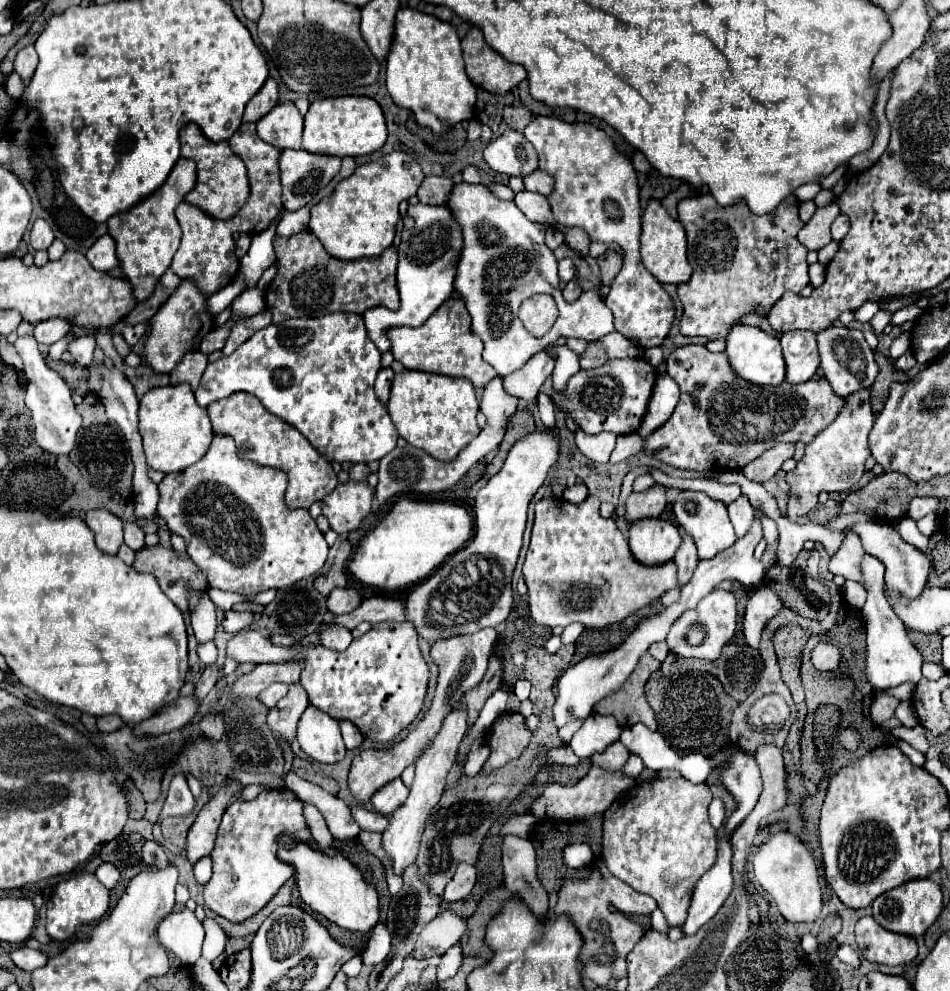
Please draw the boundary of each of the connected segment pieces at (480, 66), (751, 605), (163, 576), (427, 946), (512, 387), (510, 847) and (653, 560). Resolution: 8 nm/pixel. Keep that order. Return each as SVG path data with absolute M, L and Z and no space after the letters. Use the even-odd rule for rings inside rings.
M477 26L467 32L467 36L461 40L461 46L467 76L477 88L493 94L507 94L527 78L525 68L511 64L501 54L497 54L485 42L483 32Z
M757 590L749 598L743 620L743 634L745 634L745 642L751 648L759 648L763 628L781 608L783 608L783 600L773 590Z
M161 544L143 546L141 550L137 550L133 568L139 570L139 572L153 572L157 576L163 592L175 602L175 606L183 614L189 614L189 592L187 592L187 588L201 590L201 592L209 588L207 586L207 576L203 574L203 570L199 570L199 566L195 566L195 562L187 554L177 554L173 548L165 548Z
M453 910L439 912L419 934L413 956L417 960L425 960L431 956L441 956L447 952L467 930L467 920Z
M547 350L535 354L521 370L515 370L507 376L503 376L503 388L507 394L519 398L519 400L535 400L541 384L547 376L551 376L555 368L555 358Z
M505 836L503 840L503 872L505 886L519 894L523 902L537 914L539 920L549 916L547 910L547 892L537 880L537 864L535 864L535 848L527 838Z
M661 518L633 522L629 528L629 550L639 564L665 564L679 548L679 528Z

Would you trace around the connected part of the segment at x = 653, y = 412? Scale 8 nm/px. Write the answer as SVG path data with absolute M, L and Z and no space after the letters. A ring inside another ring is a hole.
M657 374L655 394L651 394L651 406L647 408L643 426L639 426L637 434L641 438L647 438L647 434L653 434L657 426L663 426L671 418L677 402L679 402L679 386L673 382L669 374Z

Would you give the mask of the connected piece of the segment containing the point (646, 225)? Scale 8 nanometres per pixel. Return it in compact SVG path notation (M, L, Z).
M649 200L643 212L643 234L641 234L641 260L643 266L663 284L683 284L691 278L693 268L687 262L687 240L685 228L679 220L673 220L659 200Z

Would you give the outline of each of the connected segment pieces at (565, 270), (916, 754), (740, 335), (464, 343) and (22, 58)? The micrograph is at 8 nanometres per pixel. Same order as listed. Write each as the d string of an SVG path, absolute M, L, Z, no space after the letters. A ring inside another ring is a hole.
M571 258L559 260L559 278L561 278L563 282L569 282L569 280L575 278L575 264L573 264Z
M897 742L897 748L915 764L915 766L923 766L923 762L925 762L925 756L919 752L919 750L915 750L915 748L911 748L907 742Z
M737 324L727 336L727 348L725 348L731 368L745 378L747 382L759 384L759 386L779 386L785 380L785 362L779 346L779 338L763 332L761 328L755 326L745 326Z
M451 298L441 304L441 308L431 314L431 318L417 328L395 326L387 330L387 338L391 340L391 354L399 360L405 370L421 370L433 372L453 378L469 378L475 388L485 388L491 378L495 378L495 368L481 358L483 342L471 330L471 316L463 306L461 298Z
M29 44L23 50L19 50L17 58L15 58L15 72L25 80L31 82L31 74L35 74L35 66L37 66L39 58L35 52L35 46Z

